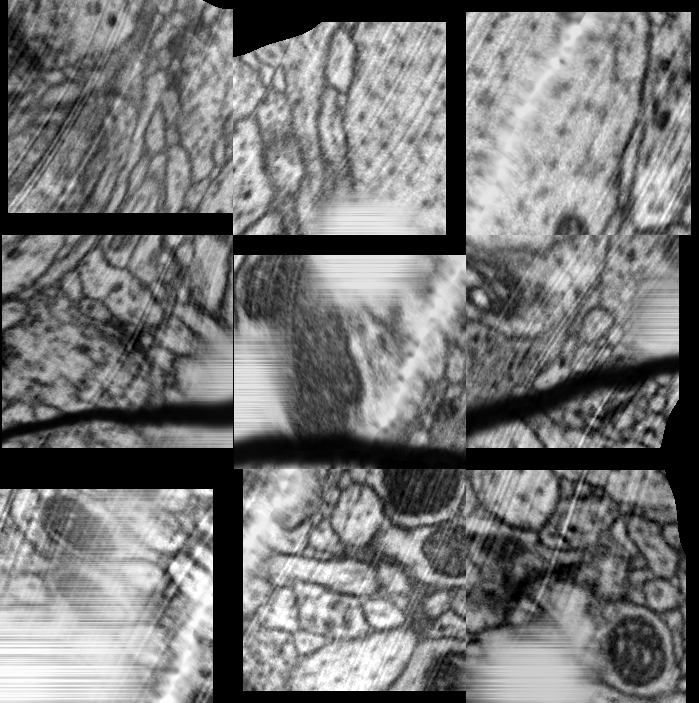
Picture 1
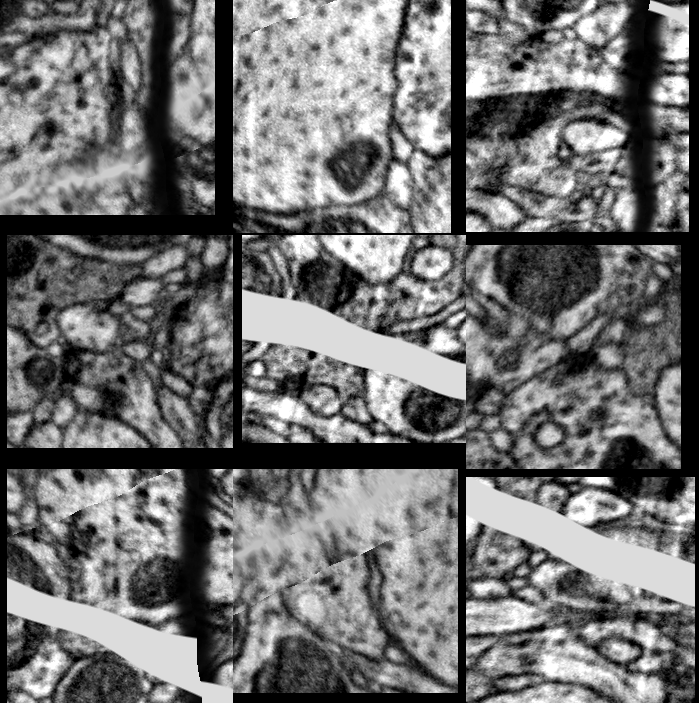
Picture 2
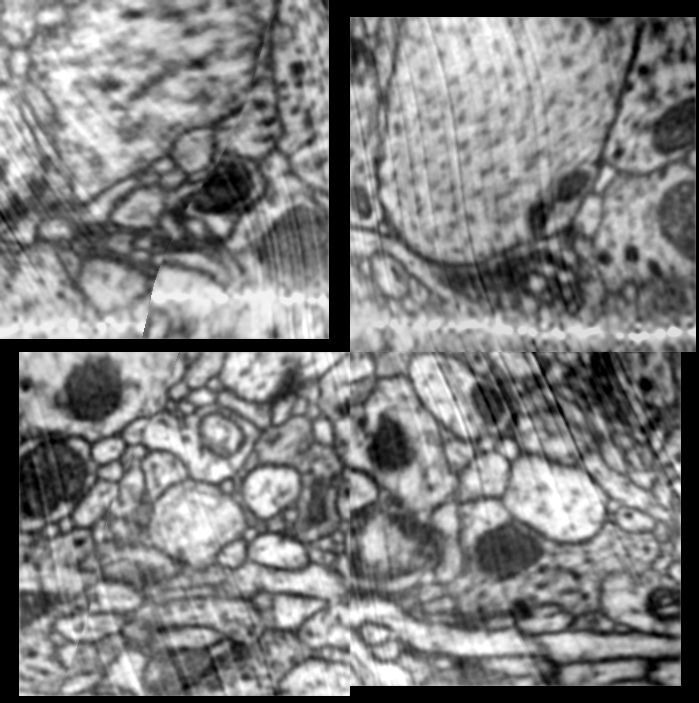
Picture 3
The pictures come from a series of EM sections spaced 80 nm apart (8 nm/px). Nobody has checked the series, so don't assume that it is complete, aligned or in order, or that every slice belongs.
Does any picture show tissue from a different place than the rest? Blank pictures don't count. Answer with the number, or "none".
none

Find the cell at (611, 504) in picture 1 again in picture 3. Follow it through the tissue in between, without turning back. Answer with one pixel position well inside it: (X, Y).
(632, 520)

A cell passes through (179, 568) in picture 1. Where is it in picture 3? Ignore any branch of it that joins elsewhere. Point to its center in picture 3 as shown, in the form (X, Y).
(276, 550)

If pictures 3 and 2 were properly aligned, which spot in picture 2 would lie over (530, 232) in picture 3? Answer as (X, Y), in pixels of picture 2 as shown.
(343, 195)

